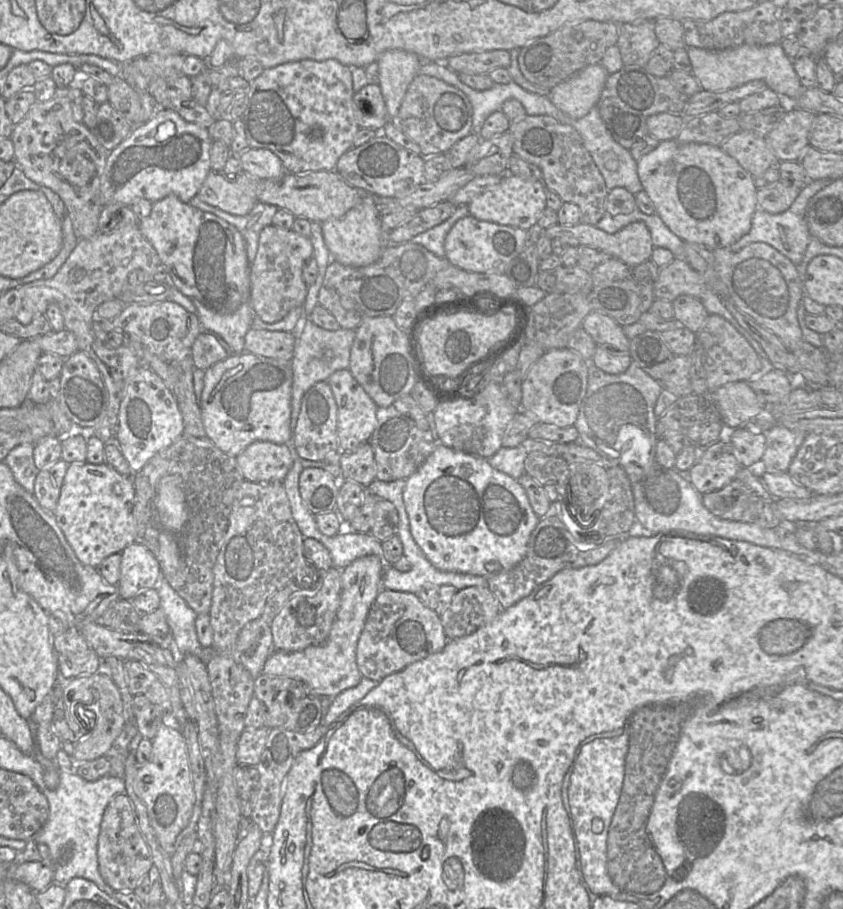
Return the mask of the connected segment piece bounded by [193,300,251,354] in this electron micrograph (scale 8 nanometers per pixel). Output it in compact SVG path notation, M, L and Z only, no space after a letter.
M193 300L204 332L215 335L232 354L245 352L245 335L251 329L251 309L243 305L228 314L219 314L208 309L198 300Z

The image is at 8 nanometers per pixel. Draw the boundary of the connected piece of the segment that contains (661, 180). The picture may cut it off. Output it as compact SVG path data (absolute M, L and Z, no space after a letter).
M677 139L659 141L650 153L637 160L637 173L643 191L654 203L656 214L685 242L710 250L730 247L750 231L752 217L758 210L755 177L720 147L701 143L681 143Z

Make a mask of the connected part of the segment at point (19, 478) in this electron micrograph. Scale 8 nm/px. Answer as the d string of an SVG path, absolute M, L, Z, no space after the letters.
M22 444L12 449L3 462L11 469L15 480L27 491L32 492L39 469L34 463L35 444Z

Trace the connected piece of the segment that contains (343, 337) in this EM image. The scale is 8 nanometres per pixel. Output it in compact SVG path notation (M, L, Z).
M307 320L297 333L291 362L293 371L292 416L293 427L300 412L303 395L316 383L326 381L330 375L341 369L348 369L350 351L355 338L355 330L338 329L328 331Z

